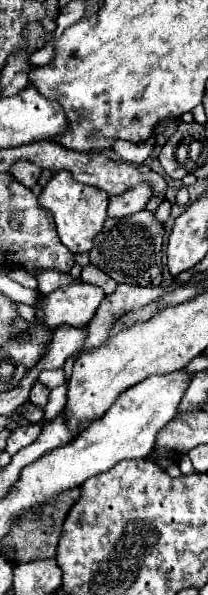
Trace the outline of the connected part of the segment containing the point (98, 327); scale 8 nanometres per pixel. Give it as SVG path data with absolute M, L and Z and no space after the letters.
M117 284L117 290L113 294L107 294L103 302L99 304L97 314L89 324L89 338L85 340L83 350L97 348L101 342L105 342L109 336L109 328L113 326L119 314L127 310L137 310L157 300L159 296L163 296L163 292L165 292L165 286L162 285L154 288L141 288L133 284Z

